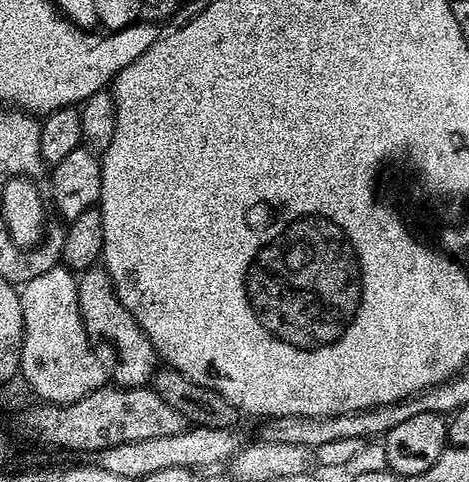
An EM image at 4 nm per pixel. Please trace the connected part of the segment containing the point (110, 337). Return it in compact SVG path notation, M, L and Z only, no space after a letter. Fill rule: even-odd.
M101 266L87 268L81 272L78 282L77 302L87 336L100 349L108 348L109 351L115 352L115 361L110 361L109 364L110 379L121 388L141 388L150 385L157 372L155 347L153 342L149 342L141 326L137 326L133 314L129 314L129 310L121 306L107 271Z

